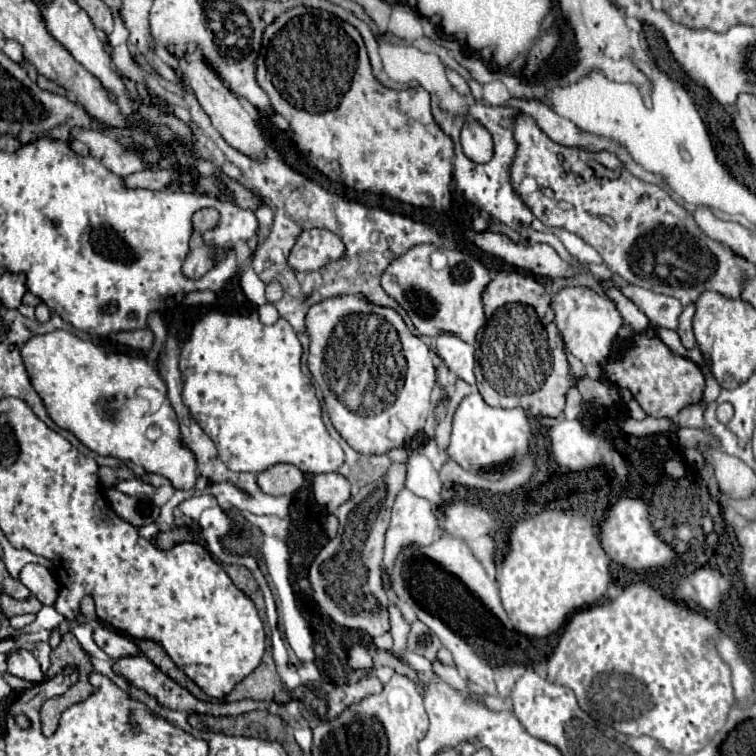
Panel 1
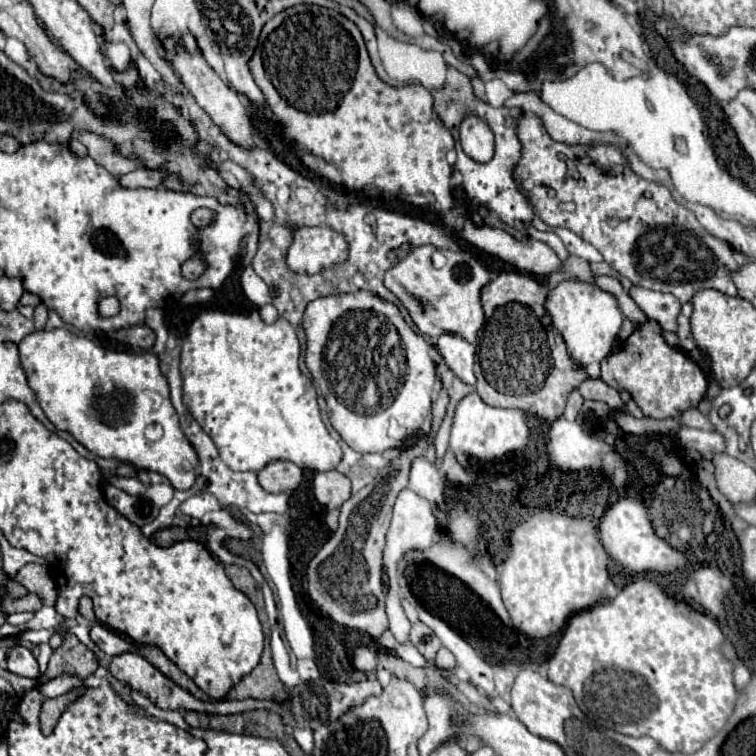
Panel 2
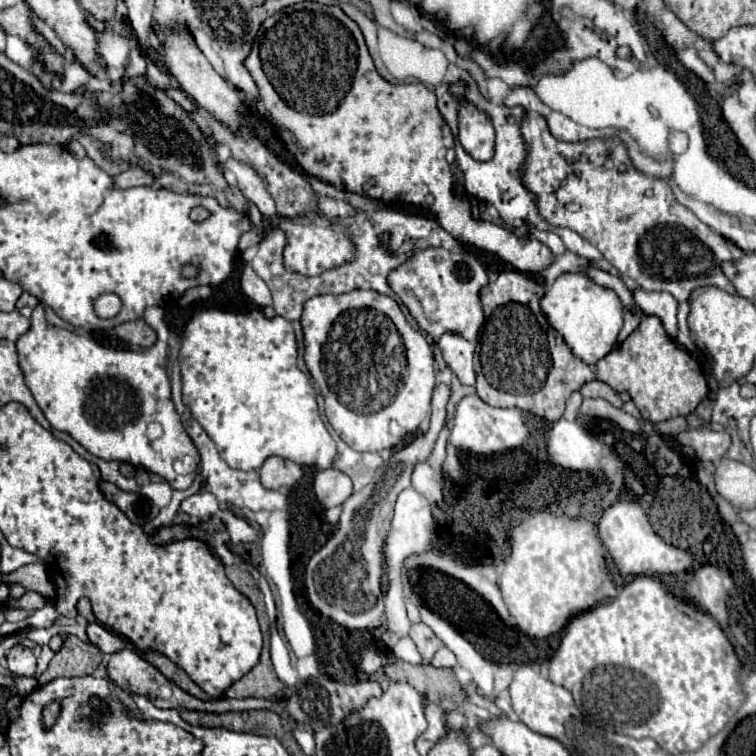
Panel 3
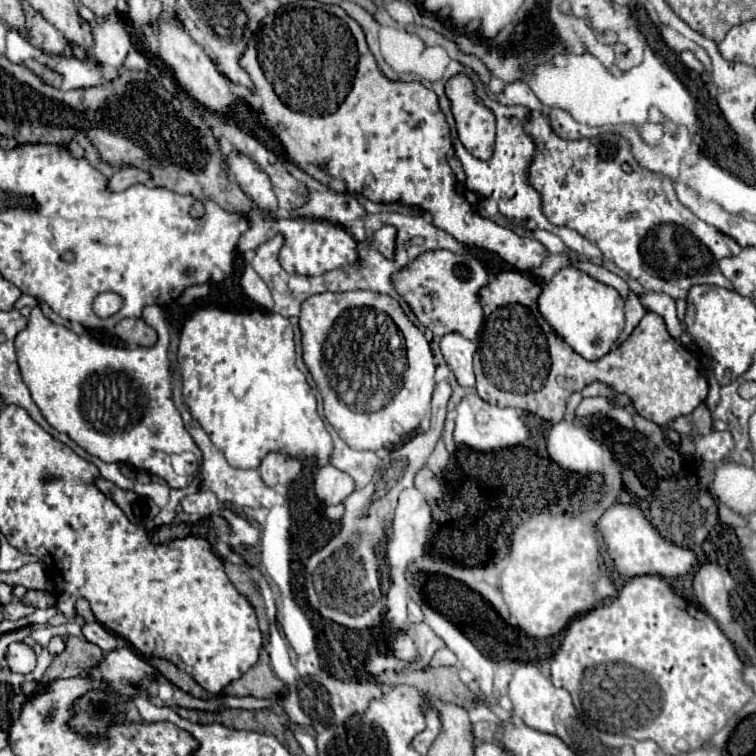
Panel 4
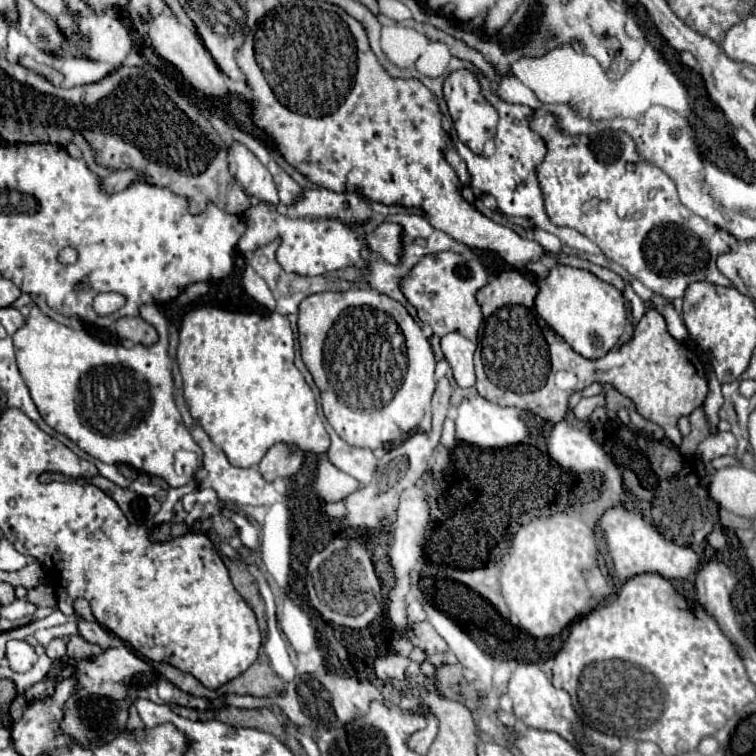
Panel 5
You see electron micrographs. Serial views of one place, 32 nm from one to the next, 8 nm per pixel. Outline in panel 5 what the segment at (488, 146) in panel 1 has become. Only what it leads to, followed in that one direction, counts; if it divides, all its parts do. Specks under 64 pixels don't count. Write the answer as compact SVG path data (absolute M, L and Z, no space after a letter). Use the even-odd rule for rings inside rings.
M466 68L454 70L452 74L446 76L444 86L442 86L442 92L444 92L444 100L446 100L446 104L448 104L450 116L452 116L452 120L454 120L454 128L456 128L456 132L458 132L458 138L460 138L472 152L482 154L484 142L496 134L498 110L484 98L478 76L476 76L472 70L466 70Z

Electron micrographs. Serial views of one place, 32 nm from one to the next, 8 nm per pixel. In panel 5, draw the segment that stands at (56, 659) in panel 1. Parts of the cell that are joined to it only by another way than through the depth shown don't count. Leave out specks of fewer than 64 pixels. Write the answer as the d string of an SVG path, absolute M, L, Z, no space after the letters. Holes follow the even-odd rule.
M70 636L70 640L68 640L68 656L70 658L86 658L86 656L92 656L98 652L102 652L102 648L98 644L84 640L82 636Z

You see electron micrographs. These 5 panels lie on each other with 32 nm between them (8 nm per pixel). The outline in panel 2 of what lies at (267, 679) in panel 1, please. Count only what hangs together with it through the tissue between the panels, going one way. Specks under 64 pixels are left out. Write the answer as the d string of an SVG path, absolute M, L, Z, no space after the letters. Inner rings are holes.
M264 652L260 658L260 664L246 674L238 684L232 686L228 692L228 698L232 700L242 700L242 698L260 698L260 700L282 700L284 696L284 684L280 682L274 666L270 652Z

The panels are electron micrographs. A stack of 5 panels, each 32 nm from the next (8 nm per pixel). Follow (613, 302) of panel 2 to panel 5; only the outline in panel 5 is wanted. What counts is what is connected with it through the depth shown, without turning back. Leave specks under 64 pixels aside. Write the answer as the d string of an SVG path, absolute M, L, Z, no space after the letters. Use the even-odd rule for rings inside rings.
M554 266L544 278L538 280L540 292L536 294L536 312L546 324L566 340L566 344L580 356L588 360L602 358L608 354L628 324L624 296L612 284L600 280L590 270L572 266Z

